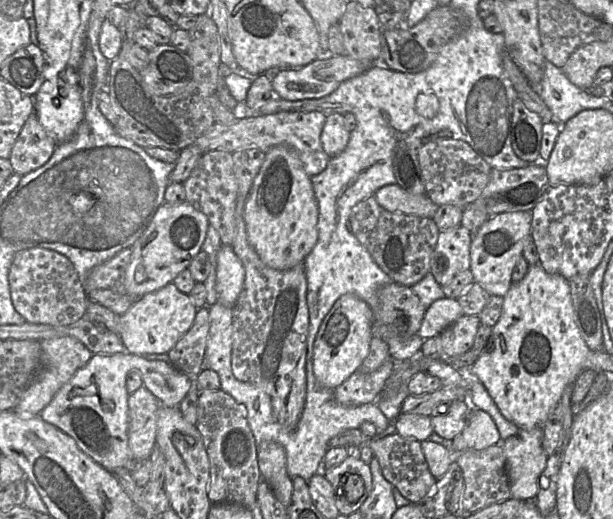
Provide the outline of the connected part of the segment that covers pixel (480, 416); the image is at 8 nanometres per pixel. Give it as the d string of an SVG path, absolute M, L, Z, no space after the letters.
M472 408L466 427L452 440L451 449L457 454L468 449L483 450L500 442L493 418L481 409Z

